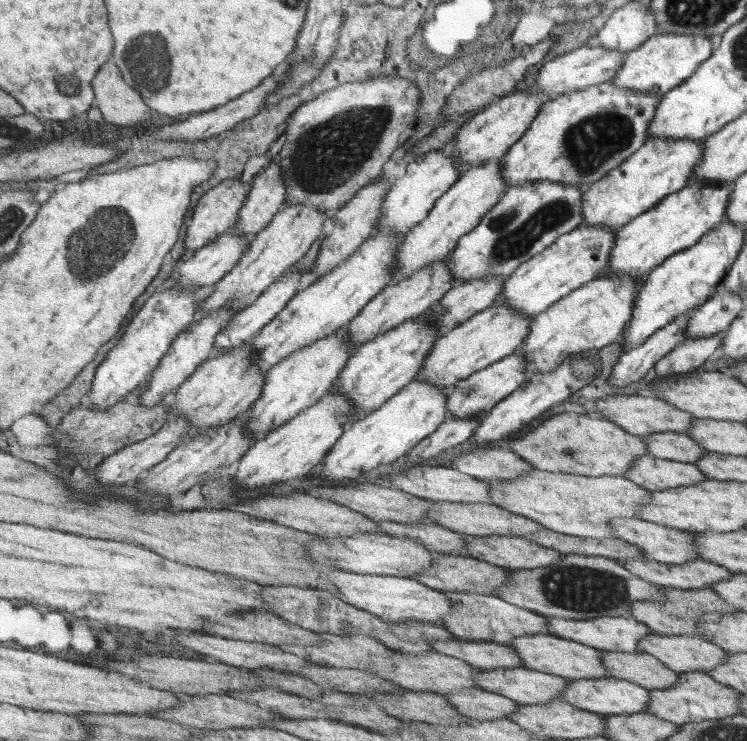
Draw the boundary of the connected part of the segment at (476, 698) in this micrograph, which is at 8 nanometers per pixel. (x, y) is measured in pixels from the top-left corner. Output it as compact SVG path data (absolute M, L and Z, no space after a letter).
M465 689L459 693L445 695L459 712L470 720L505 719L516 712L520 703L509 697L493 694L482 689Z

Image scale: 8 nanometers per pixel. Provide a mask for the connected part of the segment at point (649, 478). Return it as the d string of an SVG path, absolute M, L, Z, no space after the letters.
M646 455L634 462L631 471L623 474L627 480L651 492L667 491L671 488L699 485L706 480L695 463L681 463Z

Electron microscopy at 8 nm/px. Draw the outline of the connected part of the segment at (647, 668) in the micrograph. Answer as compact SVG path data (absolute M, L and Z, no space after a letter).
M604 651L603 658L611 677L642 685L649 691L671 689L680 683L680 673L649 653Z

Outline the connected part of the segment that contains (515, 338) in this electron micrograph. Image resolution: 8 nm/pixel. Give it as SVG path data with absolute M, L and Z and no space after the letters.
M496 301L466 323L441 335L430 350L430 355L427 355L425 366L417 378L440 386L454 387L460 380L514 354L530 335L531 323L533 316L526 316Z

